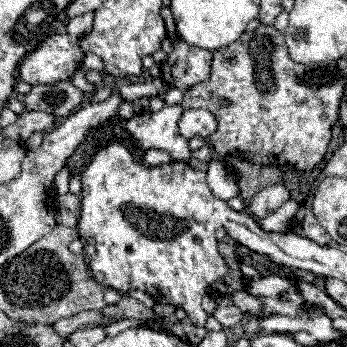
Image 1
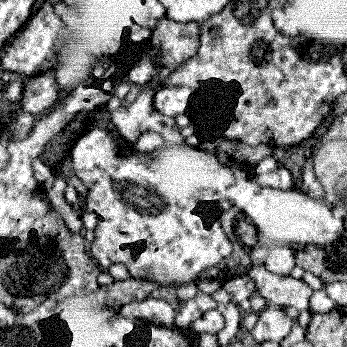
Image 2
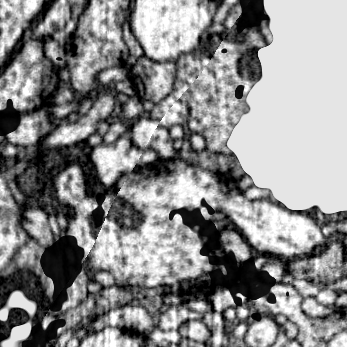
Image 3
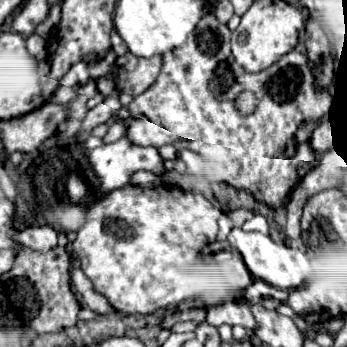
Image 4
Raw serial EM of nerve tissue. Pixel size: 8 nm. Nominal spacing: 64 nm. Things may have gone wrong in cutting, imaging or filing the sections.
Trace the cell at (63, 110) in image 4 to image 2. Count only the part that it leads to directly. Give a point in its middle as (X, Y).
(41, 93)

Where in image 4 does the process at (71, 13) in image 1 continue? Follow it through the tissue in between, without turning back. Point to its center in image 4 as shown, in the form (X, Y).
(36, 8)

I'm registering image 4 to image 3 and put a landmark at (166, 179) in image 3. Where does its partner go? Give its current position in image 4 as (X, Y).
(163, 196)

